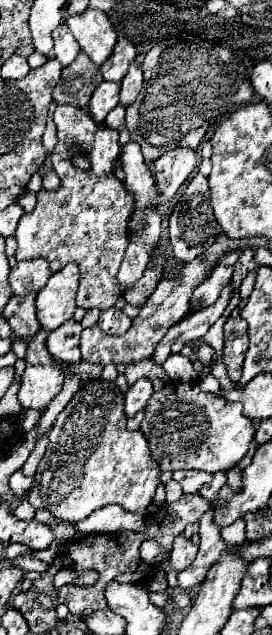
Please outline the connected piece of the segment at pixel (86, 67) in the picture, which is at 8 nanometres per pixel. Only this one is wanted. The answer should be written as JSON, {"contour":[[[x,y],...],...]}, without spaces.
{"contour":[[[80,53],[72,65],[62,69],[62,79],[58,83],[58,87],[62,87],[64,91],[56,89],[56,97],[52,97],[56,103],[64,103],[70,101],[70,97],[66,95],[74,95],[74,89],[78,91],[78,107],[80,105],[88,105],[94,89],[102,83],[102,73],[100,67],[96,63],[92,63],[92,59],[86,53]]]}

